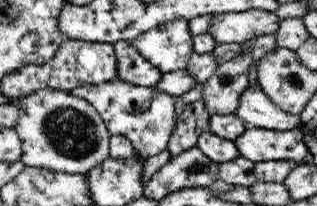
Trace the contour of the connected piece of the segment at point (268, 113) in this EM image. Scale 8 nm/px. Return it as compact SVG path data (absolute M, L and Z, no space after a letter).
M250 77L250 84L239 95L236 117L247 125L248 129L260 128L288 131L300 127L299 114L286 113L276 105L268 94Z

